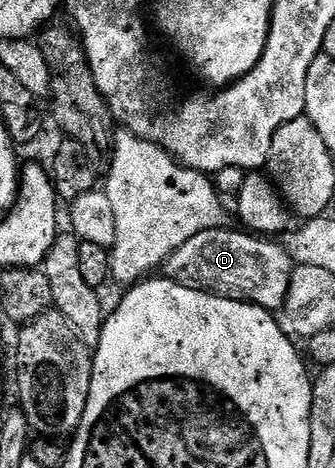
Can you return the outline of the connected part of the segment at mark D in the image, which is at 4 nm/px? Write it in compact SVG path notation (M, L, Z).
M233 226L225 228L213 228L204 230L200 234L188 238L184 246L180 246L169 256L171 274L180 274L182 278L189 281L201 283L205 287L211 287L222 295L231 295L236 302L255 304L263 308L265 312L281 313L286 307L286 295L290 279L296 267L290 253L286 251L281 243L273 244L273 239L262 234L255 234L249 230L237 232Z

